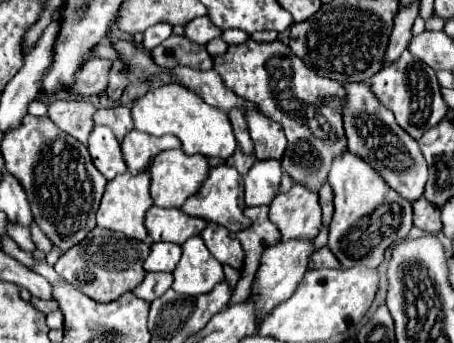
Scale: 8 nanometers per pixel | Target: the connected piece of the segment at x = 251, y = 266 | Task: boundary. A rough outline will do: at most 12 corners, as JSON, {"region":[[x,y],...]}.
{"region":[[269,206],[245,208],[251,226],[235,234],[245,268],[231,302],[247,298],[263,248],[281,240]]}

